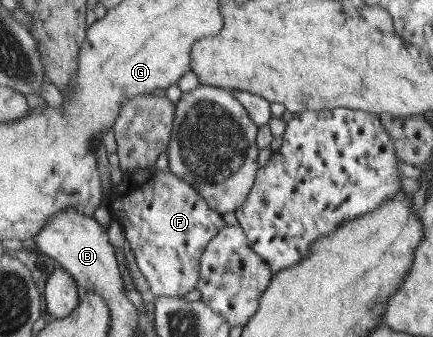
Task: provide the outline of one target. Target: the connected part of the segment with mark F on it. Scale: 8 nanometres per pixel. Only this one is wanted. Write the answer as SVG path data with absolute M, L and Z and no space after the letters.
M152 166L133 174L133 187L128 185L117 194L117 213L123 219L126 241L134 252L137 266L147 280L150 290L157 296L183 297L197 288L200 280L201 258L210 241L218 235L226 221L222 213L212 209L208 201L190 183L176 176L170 167L164 170Z

